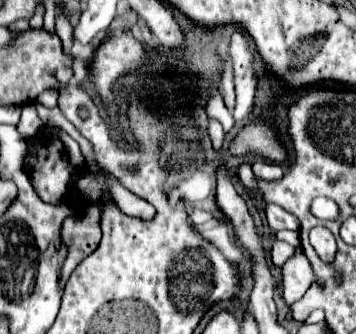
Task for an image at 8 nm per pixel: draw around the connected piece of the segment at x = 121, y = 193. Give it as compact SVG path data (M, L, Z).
M115 179L115 183L109 185L109 187L111 187L111 191L113 191L115 203L121 207L123 213L133 215L133 217L141 217L141 219L151 219L151 217L157 213L155 207L153 207L149 201L145 201L145 199L133 195L131 191L127 191L117 179Z

